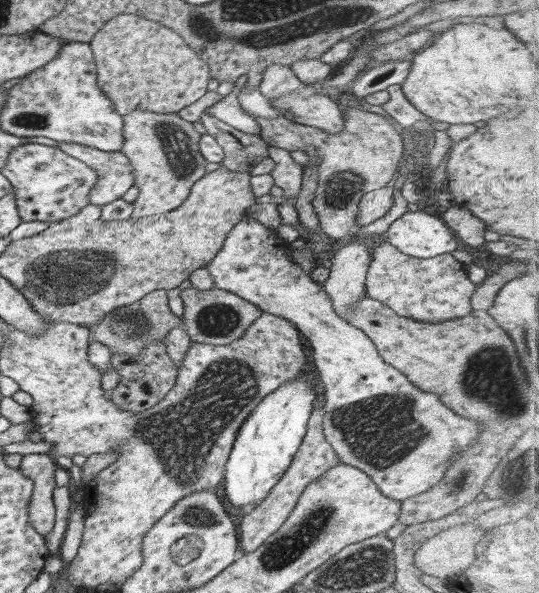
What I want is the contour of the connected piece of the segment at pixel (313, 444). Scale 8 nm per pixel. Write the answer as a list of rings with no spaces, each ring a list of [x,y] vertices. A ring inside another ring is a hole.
[[[314,404],[307,421],[304,437],[299,448],[295,451],[289,466],[285,469],[281,478],[269,489],[269,492],[264,496],[265,498],[248,514],[243,515],[239,524],[238,545],[241,552],[247,553],[255,550],[269,535],[272,535],[283,524],[291,509],[295,508],[301,490],[311,480],[321,476],[321,474],[339,462],[337,455],[325,440],[322,432],[322,416],[322,407],[317,407]]]

